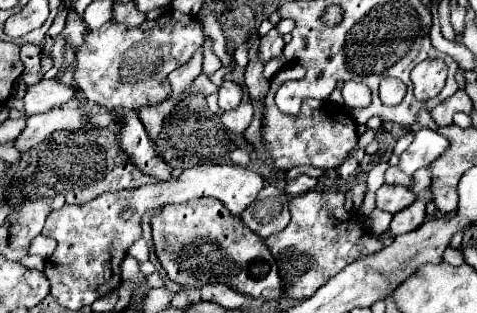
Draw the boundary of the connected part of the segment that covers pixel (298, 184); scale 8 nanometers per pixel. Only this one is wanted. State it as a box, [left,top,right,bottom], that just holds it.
[285,176,317,196]

